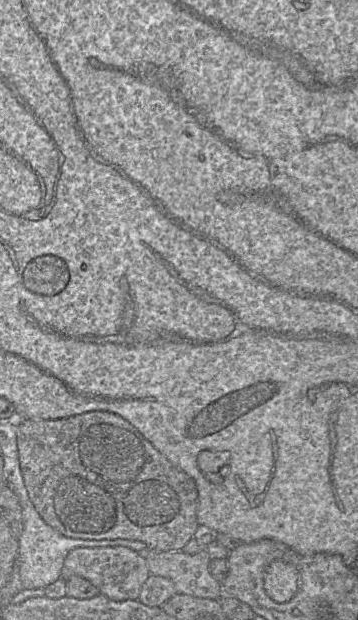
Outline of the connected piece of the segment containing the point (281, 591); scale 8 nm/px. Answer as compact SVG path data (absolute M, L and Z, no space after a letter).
M274 561L265 572L264 588L274 602L289 602L298 592L299 572L291 564Z

